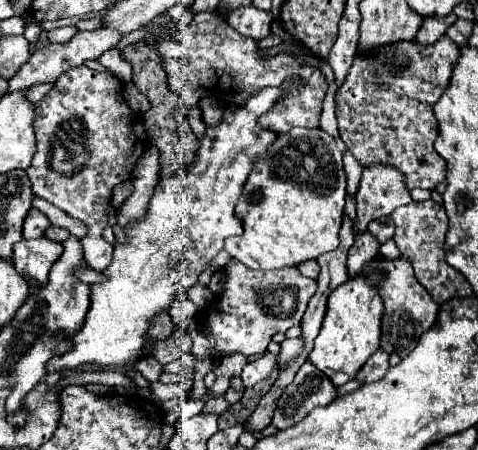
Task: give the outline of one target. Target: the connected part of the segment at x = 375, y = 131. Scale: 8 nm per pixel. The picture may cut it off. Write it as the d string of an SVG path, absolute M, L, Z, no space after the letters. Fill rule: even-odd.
M443 35L429 47L421 47L413 39L409 43L389 43L377 55L357 55L353 59L353 67L335 95L335 115L345 147L363 167L375 163L397 167L405 175L409 191L415 187L431 191L445 179L445 161L433 149L439 133L433 105L449 85L457 55L457 43Z

